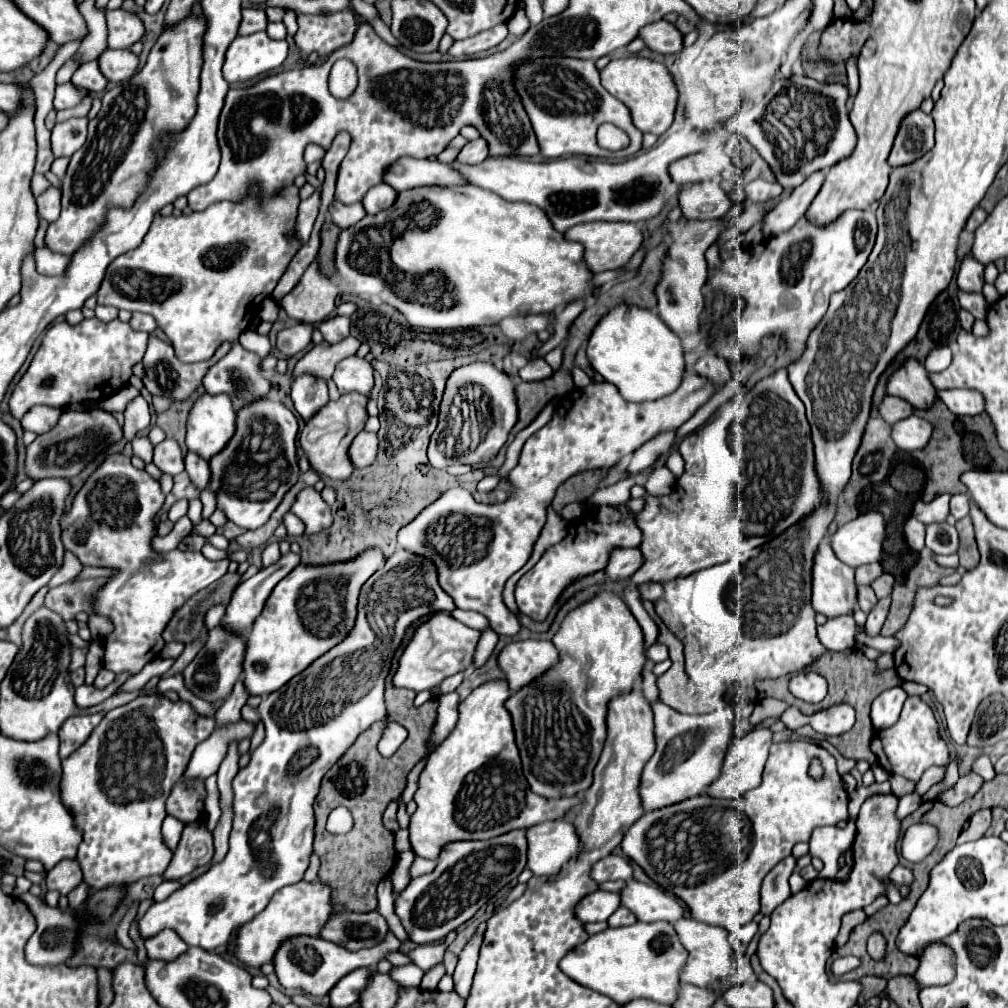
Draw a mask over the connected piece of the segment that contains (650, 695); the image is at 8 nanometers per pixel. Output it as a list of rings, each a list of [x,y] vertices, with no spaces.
[[[646,660],[644,664],[644,670],[642,670],[642,680],[640,680],[640,686],[642,686],[642,692],[644,696],[654,702],[658,698],[658,686],[656,686],[656,674],[652,672],[654,668],[654,662],[652,660]]]

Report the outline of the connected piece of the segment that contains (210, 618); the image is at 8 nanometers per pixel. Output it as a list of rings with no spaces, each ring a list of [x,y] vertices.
[[[218,605],[212,607],[205,615],[205,625],[208,630],[212,630],[219,625],[221,619],[225,614],[225,606]]]

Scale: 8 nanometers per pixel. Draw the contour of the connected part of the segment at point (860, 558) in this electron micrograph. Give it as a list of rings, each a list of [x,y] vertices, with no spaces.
[[[868,512],[840,526],[832,536],[834,554],[848,566],[858,568],[882,560],[886,522],[880,512]]]

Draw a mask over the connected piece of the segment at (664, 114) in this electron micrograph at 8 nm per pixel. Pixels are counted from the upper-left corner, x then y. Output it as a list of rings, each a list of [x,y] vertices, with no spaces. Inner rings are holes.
[[[628,56],[628,58],[612,60],[600,72],[600,76],[602,76],[602,86],[606,90],[610,90],[612,96],[622,100],[630,108],[632,124],[640,132],[650,132],[650,134],[660,136],[670,128],[670,124],[674,120],[678,92],[676,92],[672,76],[664,64],[654,62],[650,58],[642,58],[642,56]]]

